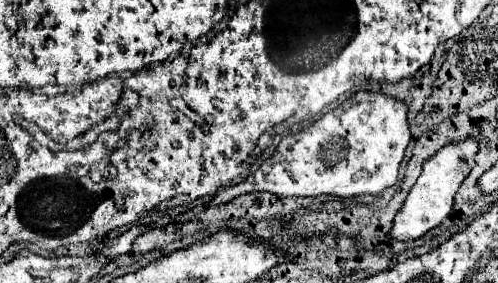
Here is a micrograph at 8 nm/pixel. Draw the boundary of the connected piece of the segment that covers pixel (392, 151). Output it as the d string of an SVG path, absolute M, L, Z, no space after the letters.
M360 91L352 99L336 107L336 111L320 117L312 127L298 131L296 135L284 137L276 153L266 159L258 173L250 179L216 193L212 205L228 203L238 195L252 191L272 191L280 197L316 197L316 195L378 195L386 187L398 181L400 161L410 141L408 127L408 105L396 97Z

